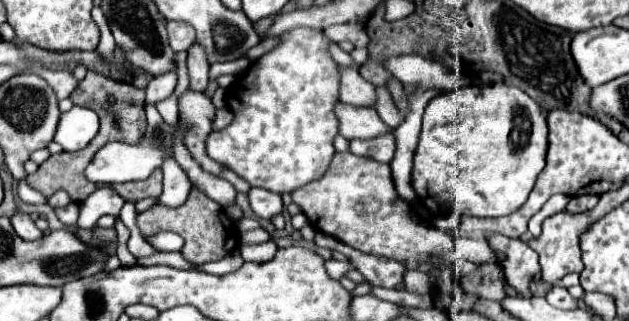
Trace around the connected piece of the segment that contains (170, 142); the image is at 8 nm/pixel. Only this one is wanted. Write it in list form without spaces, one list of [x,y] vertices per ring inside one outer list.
[[[146,105],[146,119],[148,119],[148,127],[144,137],[130,145],[130,143],[120,143],[120,141],[110,141],[106,143],[96,157],[90,161],[90,165],[86,167],[86,177],[94,183],[124,183],[124,181],[142,181],[148,179],[156,169],[162,167],[166,157],[174,155],[174,133],[176,127],[168,125],[162,115],[156,111],[156,107]]]

